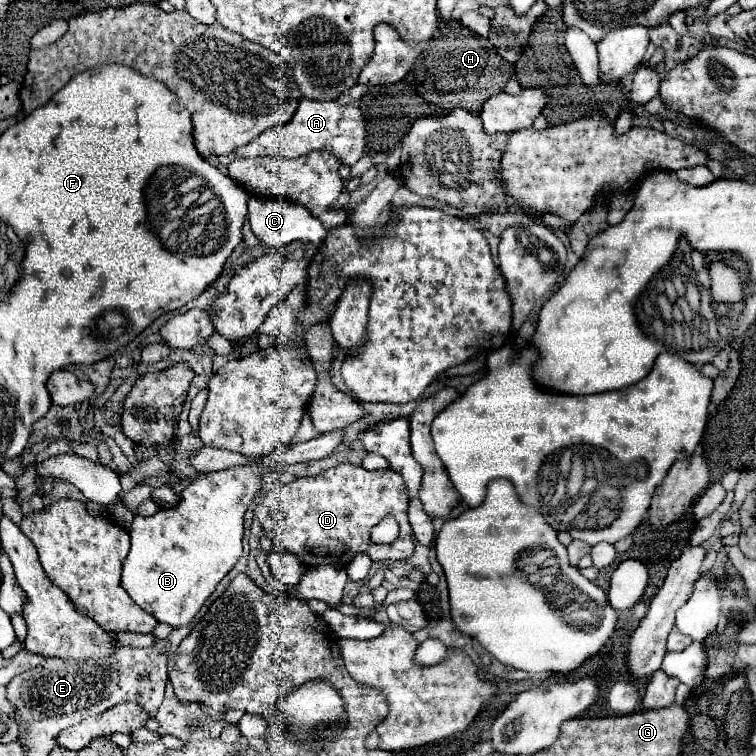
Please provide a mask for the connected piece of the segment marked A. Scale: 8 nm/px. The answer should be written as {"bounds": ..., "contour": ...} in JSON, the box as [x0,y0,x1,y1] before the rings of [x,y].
{"bounds":[234,98,366,166],"contour":[[[302,98],[298,102],[298,108],[296,108],[296,114],[292,116],[292,120],[284,122],[282,126],[264,130],[264,134],[260,134],[250,144],[236,148],[234,154],[240,158],[248,158],[248,156],[294,158],[294,156],[302,156],[312,150],[326,150],[326,152],[332,152],[342,164],[352,166],[354,162],[358,162],[358,158],[364,152],[364,136],[366,136],[364,116],[362,116],[360,108],[340,106],[334,100],[320,102],[320,100]]]}

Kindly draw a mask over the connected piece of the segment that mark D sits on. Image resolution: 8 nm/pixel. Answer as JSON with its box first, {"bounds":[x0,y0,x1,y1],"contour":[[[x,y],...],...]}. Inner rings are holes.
{"bounds":[256,464,414,566],"contour":[[[338,464],[336,468],[328,468],[320,472],[318,476],[308,476],[308,478],[296,478],[292,484],[286,486],[276,486],[268,494],[264,494],[258,500],[256,512],[258,520],[264,528],[264,532],[272,538],[272,544],[276,550],[286,550],[286,552],[296,552],[302,556],[302,562],[306,566],[318,566],[318,564],[336,564],[336,566],[346,566],[358,552],[366,552],[374,562],[382,560],[406,560],[412,556],[414,550],[414,540],[412,540],[412,528],[408,524],[408,490],[404,488],[404,480],[398,472],[394,470],[366,470],[364,466],[354,466],[354,464]],[[280,510],[284,514],[282,520],[274,520],[272,512]],[[384,516],[394,516],[400,524],[400,554],[398,554],[398,544],[394,546],[376,546],[370,540],[370,530],[384,518]]]}

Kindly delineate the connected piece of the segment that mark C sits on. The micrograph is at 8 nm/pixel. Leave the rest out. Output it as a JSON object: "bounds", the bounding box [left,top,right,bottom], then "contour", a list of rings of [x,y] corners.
{"bounds":[248,198,326,248],"contour":[[[250,198],[248,202],[248,220],[252,226],[252,232],[256,234],[256,238],[270,246],[270,248],[286,248],[290,242],[294,240],[308,240],[316,246],[320,246],[326,238],[326,228],[320,224],[320,220],[316,220],[308,208],[304,208],[302,204],[292,204],[290,200],[260,200],[260,198]]]}

